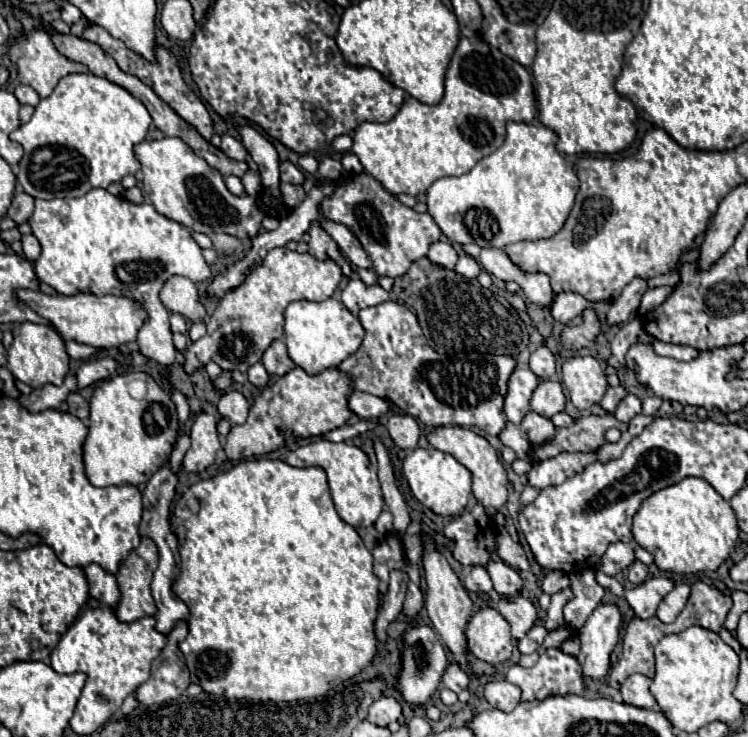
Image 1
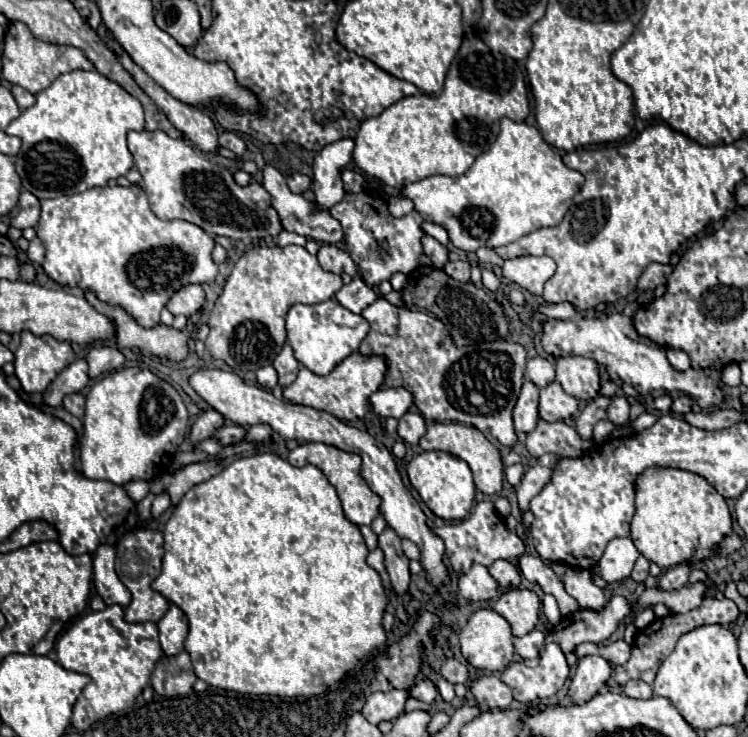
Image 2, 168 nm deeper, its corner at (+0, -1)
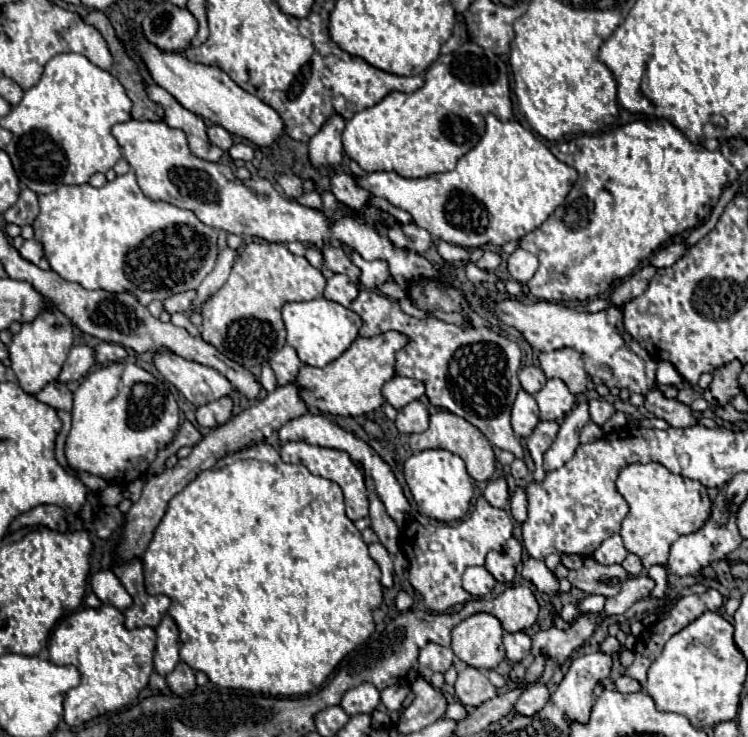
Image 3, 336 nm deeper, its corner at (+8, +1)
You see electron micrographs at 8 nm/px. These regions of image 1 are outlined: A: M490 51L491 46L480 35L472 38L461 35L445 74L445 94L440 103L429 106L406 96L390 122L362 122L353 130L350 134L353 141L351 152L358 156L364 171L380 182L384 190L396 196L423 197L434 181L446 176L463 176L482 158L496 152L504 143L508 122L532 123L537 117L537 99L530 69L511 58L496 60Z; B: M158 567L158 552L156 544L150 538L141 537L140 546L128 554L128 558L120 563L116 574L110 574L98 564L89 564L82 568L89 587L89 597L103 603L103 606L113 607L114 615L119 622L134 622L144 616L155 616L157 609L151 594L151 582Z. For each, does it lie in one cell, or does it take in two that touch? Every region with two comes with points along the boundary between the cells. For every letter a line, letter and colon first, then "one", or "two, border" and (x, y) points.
A: one
B: two, border (115, 574), (119, 598), (112, 606)

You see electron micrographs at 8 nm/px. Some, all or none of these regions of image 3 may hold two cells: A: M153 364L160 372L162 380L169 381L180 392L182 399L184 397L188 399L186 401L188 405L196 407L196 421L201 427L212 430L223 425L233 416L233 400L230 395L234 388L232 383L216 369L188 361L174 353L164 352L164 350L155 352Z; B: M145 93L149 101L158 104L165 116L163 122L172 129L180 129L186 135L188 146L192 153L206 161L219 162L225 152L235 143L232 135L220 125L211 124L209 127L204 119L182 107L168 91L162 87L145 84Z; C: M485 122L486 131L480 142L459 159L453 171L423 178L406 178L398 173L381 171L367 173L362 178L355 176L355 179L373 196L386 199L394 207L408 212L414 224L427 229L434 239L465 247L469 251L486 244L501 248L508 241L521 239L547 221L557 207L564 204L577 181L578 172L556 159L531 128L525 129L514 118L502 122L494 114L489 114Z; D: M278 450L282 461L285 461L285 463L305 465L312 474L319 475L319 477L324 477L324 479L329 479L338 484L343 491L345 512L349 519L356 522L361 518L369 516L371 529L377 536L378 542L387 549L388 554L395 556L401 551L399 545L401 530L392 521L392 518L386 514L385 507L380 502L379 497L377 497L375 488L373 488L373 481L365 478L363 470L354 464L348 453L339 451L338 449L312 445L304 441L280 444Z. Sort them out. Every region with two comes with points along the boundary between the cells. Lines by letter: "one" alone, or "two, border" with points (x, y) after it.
A: two, border (229, 396), (222, 396), (196, 407)
B: two, border (207, 127), (206, 133), (209, 140), (225, 151)
C: one
D: two, border (366, 479), (364, 482), (368, 490), (369, 515)

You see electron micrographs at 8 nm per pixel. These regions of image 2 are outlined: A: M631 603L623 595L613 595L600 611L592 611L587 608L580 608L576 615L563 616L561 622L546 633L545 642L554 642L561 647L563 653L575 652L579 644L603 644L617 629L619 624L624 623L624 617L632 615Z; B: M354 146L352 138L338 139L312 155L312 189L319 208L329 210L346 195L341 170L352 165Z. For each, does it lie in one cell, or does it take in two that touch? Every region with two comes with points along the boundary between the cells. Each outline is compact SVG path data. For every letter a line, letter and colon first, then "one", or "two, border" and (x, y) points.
A: one
B: one

